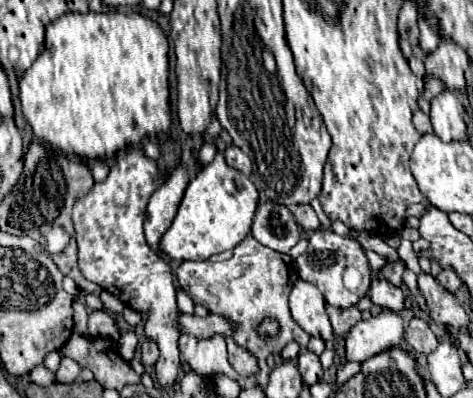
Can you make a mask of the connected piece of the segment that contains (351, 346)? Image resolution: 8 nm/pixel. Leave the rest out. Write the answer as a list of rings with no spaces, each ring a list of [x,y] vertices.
[[[382,310],[370,320],[360,320],[350,328],[348,336],[344,338],[346,360],[364,362],[382,350],[400,346],[402,336],[404,324],[400,314],[392,310]]]

